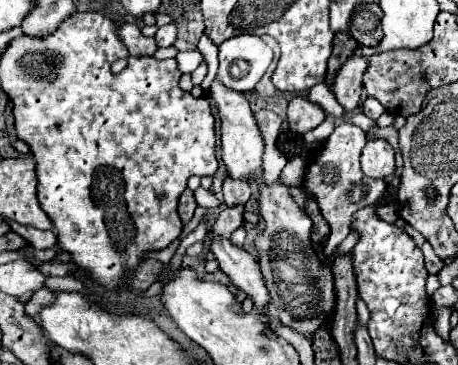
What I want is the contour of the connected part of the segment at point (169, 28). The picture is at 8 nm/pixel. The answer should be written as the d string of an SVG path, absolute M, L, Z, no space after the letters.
M170 22L166 26L160 26L158 32L156 32L158 46L172 46L172 42L176 40L176 34L178 34L178 28L176 28L174 22Z

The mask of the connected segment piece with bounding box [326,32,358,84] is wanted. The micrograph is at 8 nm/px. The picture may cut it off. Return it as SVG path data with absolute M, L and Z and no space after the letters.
M350 32L346 34L336 34L334 42L332 42L332 56L328 62L328 76L326 76L326 84L332 84L334 76L338 74L340 66L348 60L348 56L354 54L354 50L358 48L358 42L350 36Z

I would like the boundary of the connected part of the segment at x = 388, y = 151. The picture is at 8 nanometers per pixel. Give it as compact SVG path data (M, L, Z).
M380 138L366 142L360 156L362 172L370 178L386 178L394 172L394 148Z

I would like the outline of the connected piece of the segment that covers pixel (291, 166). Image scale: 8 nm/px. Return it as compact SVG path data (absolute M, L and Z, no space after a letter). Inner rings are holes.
M296 156L289 160L280 175L281 183L286 186L299 187L304 179L306 163L302 157Z

